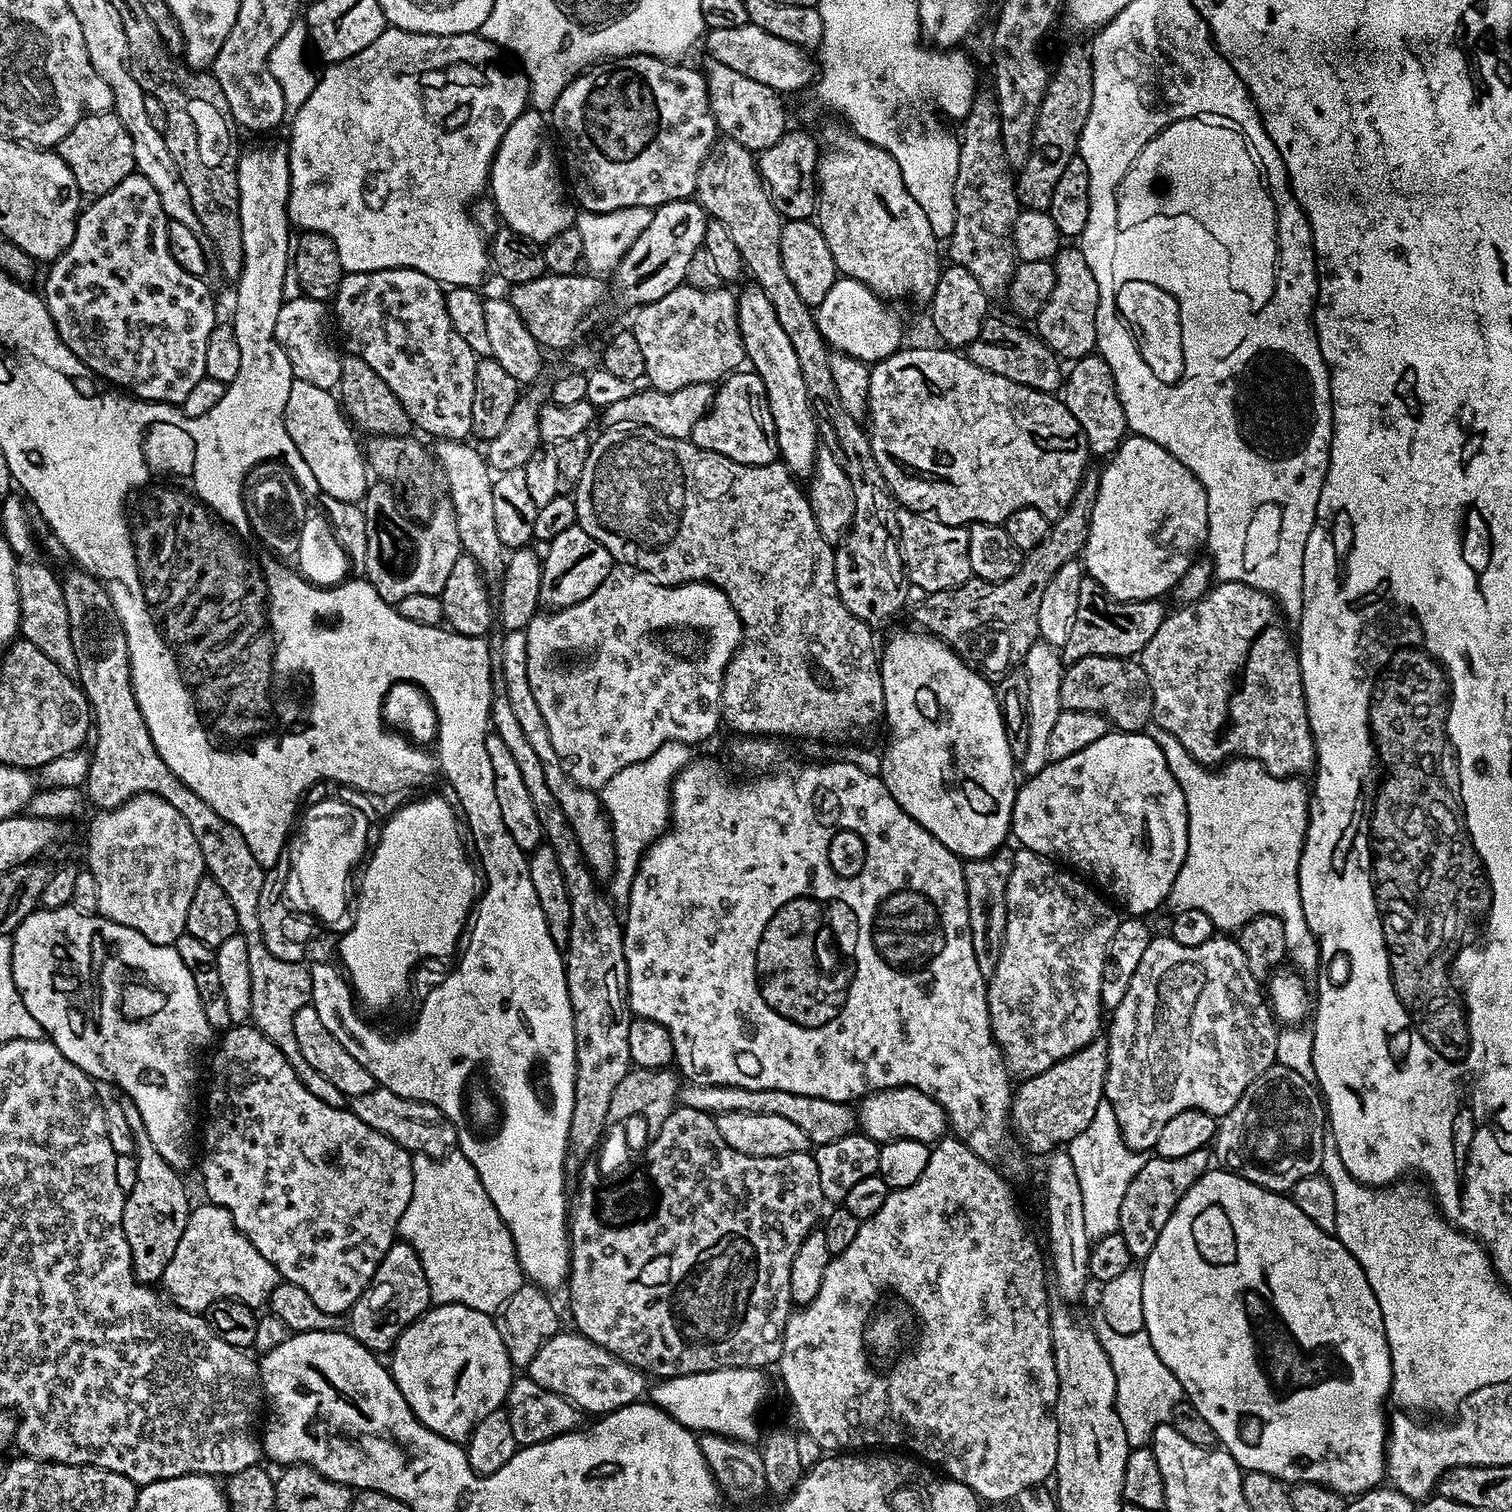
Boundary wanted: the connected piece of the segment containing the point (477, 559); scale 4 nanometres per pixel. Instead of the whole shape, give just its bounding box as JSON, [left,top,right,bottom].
[434,440,507,582]

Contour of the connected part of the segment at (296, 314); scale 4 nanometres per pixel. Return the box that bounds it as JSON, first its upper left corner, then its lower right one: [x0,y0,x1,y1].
[275,297,342,391]

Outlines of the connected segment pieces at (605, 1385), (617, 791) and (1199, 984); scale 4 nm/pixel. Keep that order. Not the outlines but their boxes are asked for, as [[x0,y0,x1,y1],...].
[[526,1330,646,1414],[599,740,693,901],[1104,934,1278,1153]]

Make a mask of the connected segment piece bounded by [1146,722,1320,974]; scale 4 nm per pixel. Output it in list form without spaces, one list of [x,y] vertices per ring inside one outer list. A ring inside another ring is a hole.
[[[1155,722],[1149,723],[1146,734],[1154,738],[1162,754],[1166,754],[1166,766],[1170,766],[1170,774],[1174,774],[1178,786],[1182,786],[1188,811],[1188,849],[1182,870],[1178,870],[1178,878],[1174,878],[1171,911],[1203,910],[1224,934],[1235,933],[1256,916],[1276,916],[1286,930],[1287,959],[1291,967],[1301,974],[1315,973],[1320,967],[1320,946],[1302,914],[1298,886],[1300,855],[1308,829],[1309,785],[1294,776],[1270,774],[1255,758],[1233,758],[1223,766],[1199,764],[1174,734],[1162,730]]]

